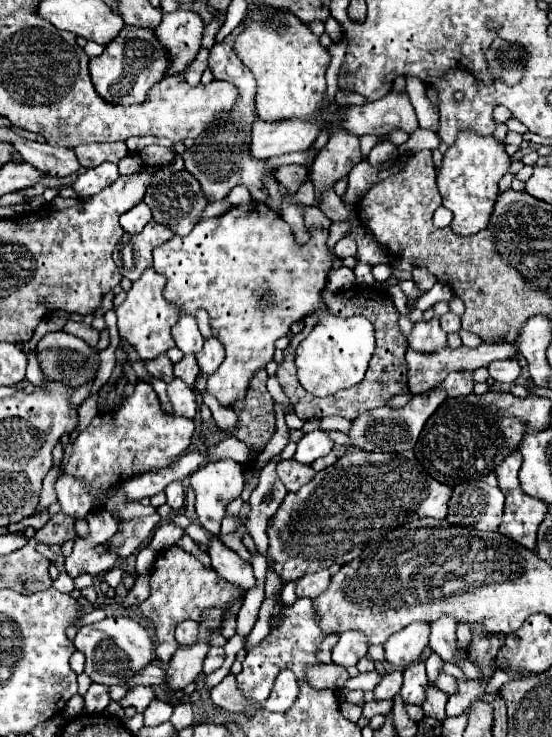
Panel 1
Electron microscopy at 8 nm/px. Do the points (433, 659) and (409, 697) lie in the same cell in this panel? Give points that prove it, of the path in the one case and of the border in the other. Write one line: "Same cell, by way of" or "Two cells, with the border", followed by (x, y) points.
Two cells, with the border (424, 661), (428, 679), (432, 683)

